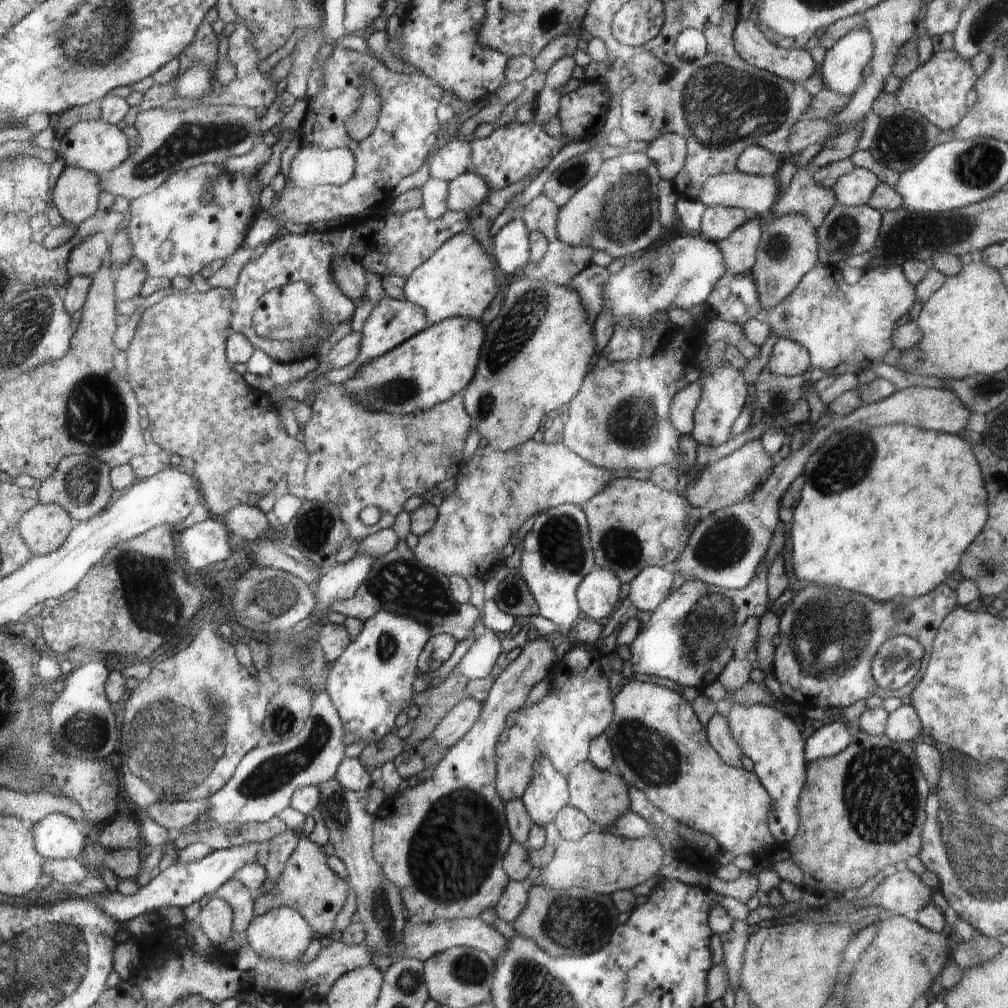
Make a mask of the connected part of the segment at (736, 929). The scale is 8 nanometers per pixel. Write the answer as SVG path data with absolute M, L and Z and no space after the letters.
M734 921L730 931L720 935L724 947L724 962L722 964L726 968L728 981L734 991L736 991L740 983L744 950L750 932L751 928L746 921Z

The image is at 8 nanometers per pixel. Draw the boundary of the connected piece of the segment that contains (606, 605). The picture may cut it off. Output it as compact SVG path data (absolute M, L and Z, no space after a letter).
M598 568L579 585L579 604L585 617L605 622L622 604L620 601L622 583L610 568Z

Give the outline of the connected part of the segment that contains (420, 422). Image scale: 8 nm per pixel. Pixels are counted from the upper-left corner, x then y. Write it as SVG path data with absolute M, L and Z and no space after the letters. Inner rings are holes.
M324 381L315 395L310 420L302 430L308 453L304 498L334 504L354 540L362 541L382 529L392 529L404 502L433 490L448 478L456 478L464 466L462 449L472 424L462 396L436 404L428 408L430 412L416 412L416 416L390 416L364 408L348 394L343 383ZM372 506L379 508L382 515L376 524L366 526L360 520L360 513Z

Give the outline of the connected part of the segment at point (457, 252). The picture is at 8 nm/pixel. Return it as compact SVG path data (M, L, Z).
M460 233L449 239L427 261L405 279L403 287L405 300L424 310L424 316L431 325L442 322L446 318L462 316L462 318L480 318L484 310L490 306L498 290L496 274L492 258L484 252L482 244L470 234Z

